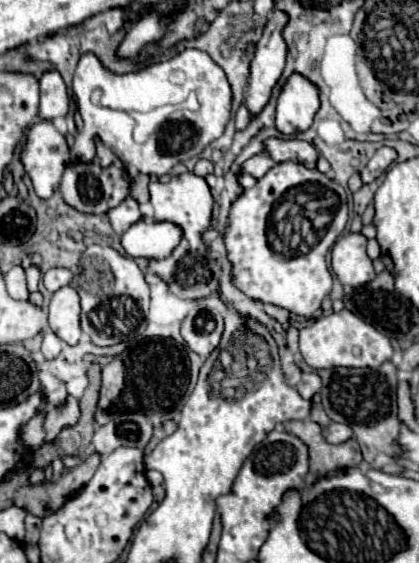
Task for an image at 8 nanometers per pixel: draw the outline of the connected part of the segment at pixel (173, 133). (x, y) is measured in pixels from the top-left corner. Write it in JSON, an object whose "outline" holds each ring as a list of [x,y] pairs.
{"outline":[[[182,50],[180,54],[172,56],[170,60],[164,62],[152,62],[148,64],[150,68],[150,80],[168,80],[172,72],[184,72],[188,86],[196,92],[200,100],[200,108],[196,112],[178,112],[176,130],[156,130],[152,132],[144,142],[136,142],[132,136],[132,124],[122,122],[122,112],[114,112],[108,106],[94,104],[92,102],[92,92],[98,88],[100,80],[144,80],[144,74],[140,72],[128,72],[128,74],[114,74],[104,64],[94,52],[82,54],[76,74],[74,74],[74,94],[78,96],[78,108],[84,120],[82,132],[76,136],[74,146],[70,148],[70,160],[76,162],[92,162],[96,158],[96,138],[102,140],[104,146],[112,148],[114,154],[128,166],[136,166],[138,172],[144,174],[154,174],[154,176],[164,176],[174,168],[178,162],[186,162],[192,156],[198,156],[210,142],[220,138],[224,134],[224,128],[230,120],[230,110],[232,110],[232,90],[226,80],[224,70],[202,50]]]}

